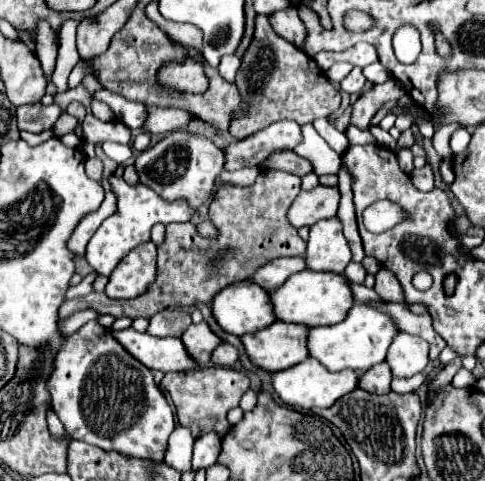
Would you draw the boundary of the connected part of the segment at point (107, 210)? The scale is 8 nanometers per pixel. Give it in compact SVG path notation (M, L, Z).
M107 191L107 197L105 201L101 203L101 207L97 211L91 211L87 213L87 217L83 217L83 221L79 221L79 225L73 229L67 245L71 249L71 253L75 253L75 257L85 257L85 247L89 243L89 239L93 237L93 233L97 231L97 227L109 217L115 213L117 209L117 199L111 191Z

